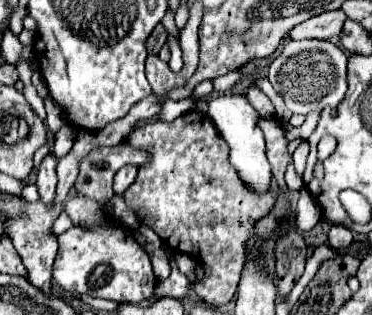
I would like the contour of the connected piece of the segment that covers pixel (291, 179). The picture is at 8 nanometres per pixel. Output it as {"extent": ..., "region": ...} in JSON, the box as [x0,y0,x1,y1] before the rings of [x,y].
{"extent":[285,160,304,190],"region":[[[290,160],[286,169],[285,181],[288,188],[292,190],[300,190],[302,187],[304,187],[303,179],[296,173],[292,160]]]}

